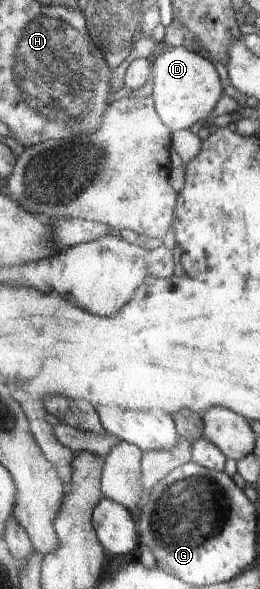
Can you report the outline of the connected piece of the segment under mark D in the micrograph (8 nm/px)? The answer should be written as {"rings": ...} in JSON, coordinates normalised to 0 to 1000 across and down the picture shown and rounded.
{"rings":[[[638,80],[608,83],[581,102],[588,117],[588,160],[592,185],[608,190],[623,207],[669,224],[681,221],[742,219],[742,211],[781,211],[858,163],[850,132],[827,119],[827,112],[735,88],[719,80]]]}

